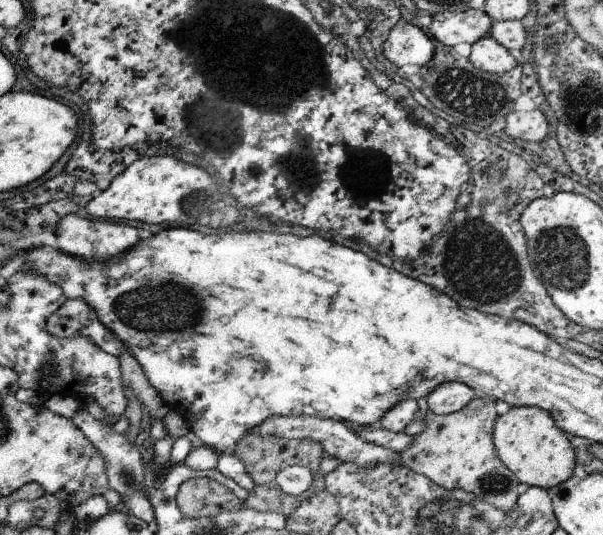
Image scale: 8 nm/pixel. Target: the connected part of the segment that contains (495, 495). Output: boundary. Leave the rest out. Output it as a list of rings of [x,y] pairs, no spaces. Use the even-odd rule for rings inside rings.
[[[474,397],[463,409],[449,415],[437,415],[428,410],[421,420],[425,422],[425,429],[414,435],[412,442],[398,453],[401,463],[404,463],[414,472],[423,474],[434,484],[445,487],[446,490],[465,490],[467,493],[475,495],[475,498],[489,502],[497,509],[506,512],[512,510],[519,497],[520,482],[501,461],[494,446],[493,430],[498,418],[495,403],[496,401],[485,401],[479,397]]]

